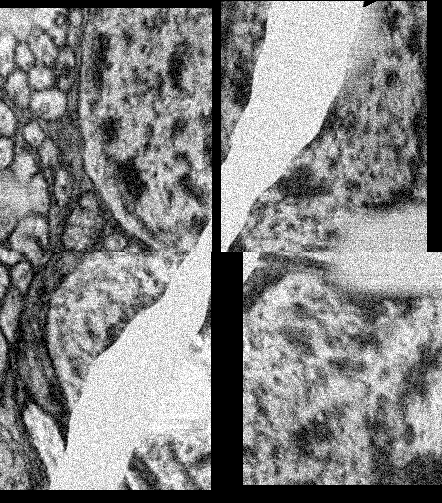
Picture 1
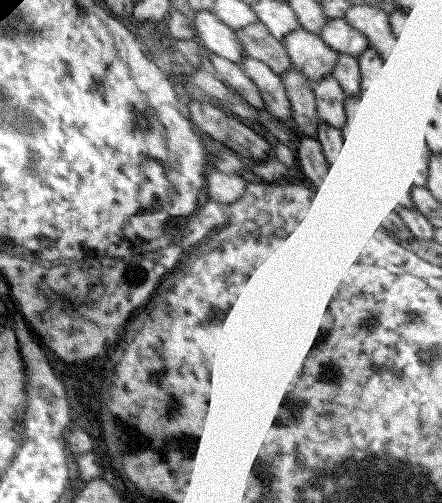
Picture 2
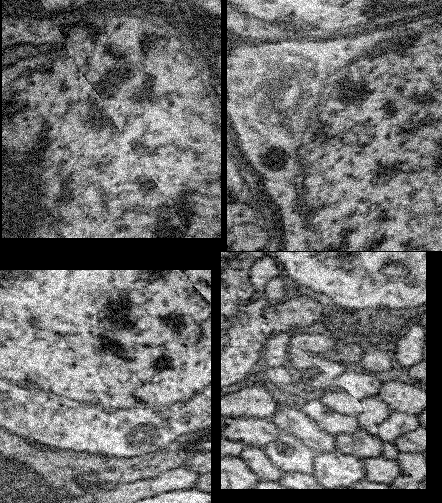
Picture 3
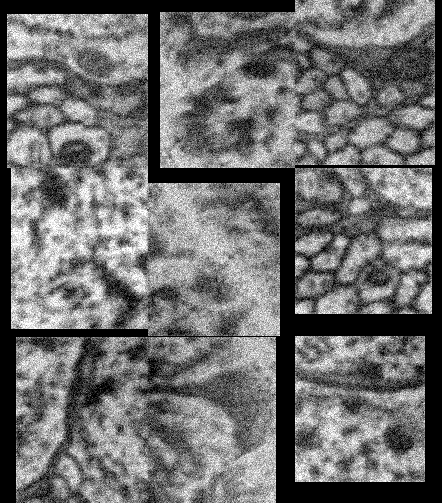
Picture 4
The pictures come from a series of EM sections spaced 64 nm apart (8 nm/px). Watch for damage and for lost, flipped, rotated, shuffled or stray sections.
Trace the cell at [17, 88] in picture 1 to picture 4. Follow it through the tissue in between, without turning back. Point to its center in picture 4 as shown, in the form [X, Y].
[339, 113]

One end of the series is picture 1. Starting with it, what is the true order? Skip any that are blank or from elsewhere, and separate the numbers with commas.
1, 2, 3, 4

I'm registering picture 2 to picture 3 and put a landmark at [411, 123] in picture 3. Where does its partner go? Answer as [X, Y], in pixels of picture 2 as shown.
[25, 173]

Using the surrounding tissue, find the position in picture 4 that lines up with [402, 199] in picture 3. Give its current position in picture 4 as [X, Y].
[115, 241]

